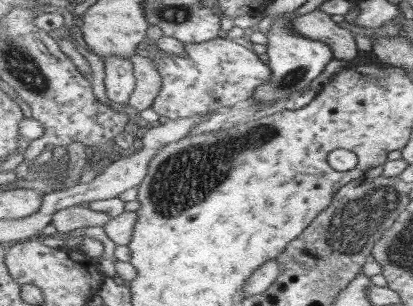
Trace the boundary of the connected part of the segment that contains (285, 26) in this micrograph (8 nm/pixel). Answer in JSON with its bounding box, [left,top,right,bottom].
[252,17,334,104]

